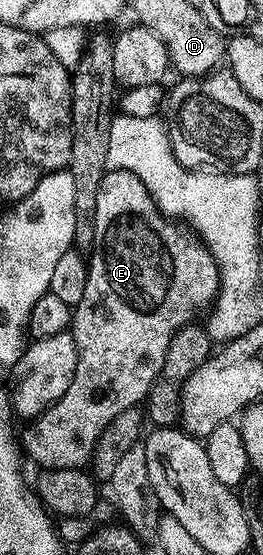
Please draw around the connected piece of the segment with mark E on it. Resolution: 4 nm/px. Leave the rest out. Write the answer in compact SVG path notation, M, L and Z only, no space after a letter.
M106 170L95 197L91 254L87 259L89 272L83 301L71 311L71 334L77 343L73 380L59 401L30 422L33 424L25 431L25 443L23 439L24 454L28 458L30 455L41 469L84 468L95 454L103 429L107 429L123 409L146 402L149 390L161 378L171 337L175 337L179 329L200 320L197 318L214 306L221 289L221 268L205 240L188 226L170 221L135 173Z

